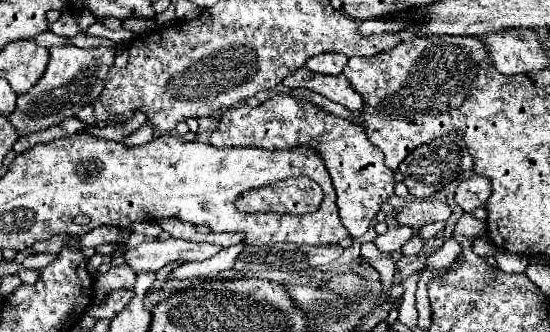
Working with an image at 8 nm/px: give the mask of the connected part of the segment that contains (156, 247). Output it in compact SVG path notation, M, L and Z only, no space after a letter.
M173 239L167 241L143 241L135 249L125 251L127 265L135 273L157 273L165 265L173 261L203 261L211 259L215 253L219 253L221 247L209 245L209 243L191 243L185 239Z

